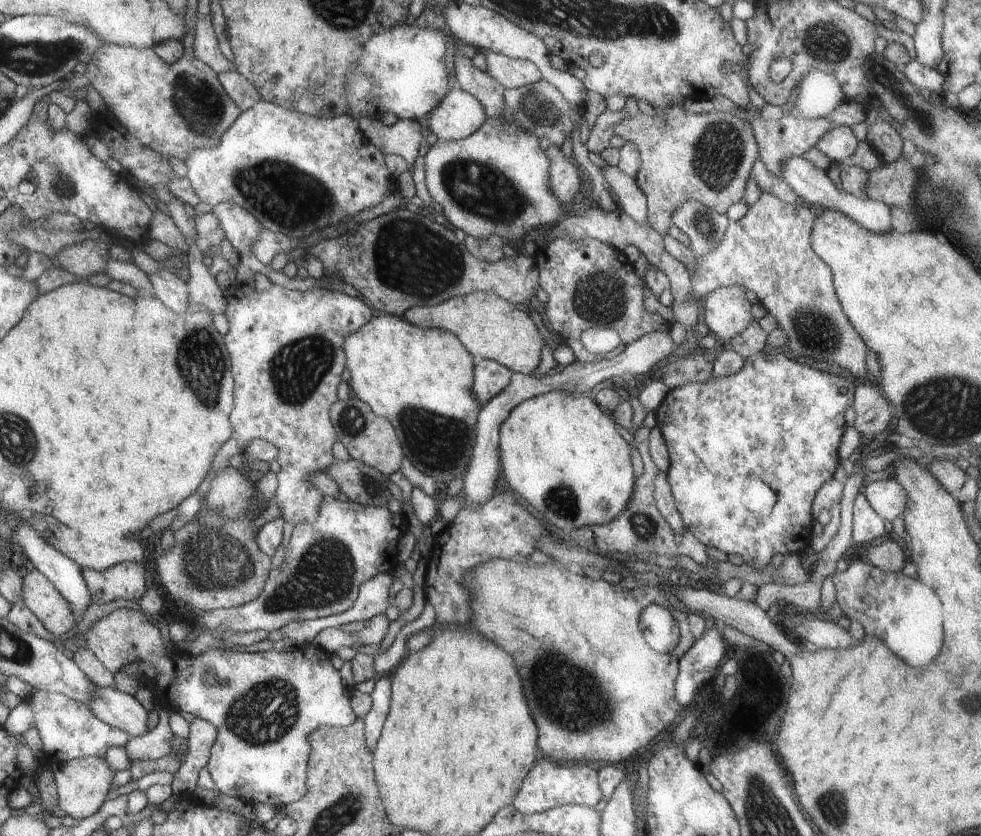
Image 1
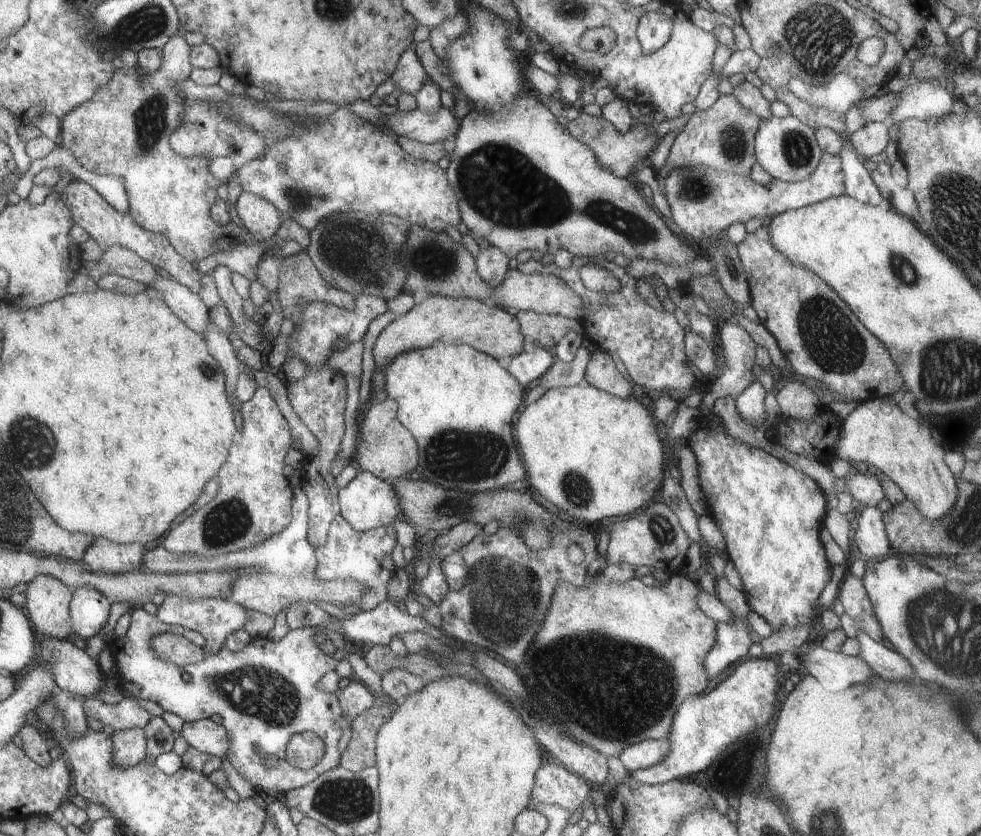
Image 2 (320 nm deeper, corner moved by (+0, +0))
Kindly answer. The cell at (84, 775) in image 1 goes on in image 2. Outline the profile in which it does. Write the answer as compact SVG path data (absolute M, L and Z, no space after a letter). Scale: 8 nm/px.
M140 728L114 731L112 742L112 764L116 768L132 768L146 758L146 736Z

